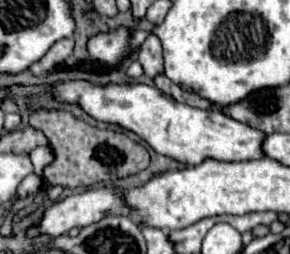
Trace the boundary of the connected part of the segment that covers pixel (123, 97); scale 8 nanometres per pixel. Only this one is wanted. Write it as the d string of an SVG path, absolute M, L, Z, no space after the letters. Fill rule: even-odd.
M70 81L56 85L54 95L62 103L80 103L82 109L98 121L116 123L134 131L156 153L168 155L186 165L198 165L206 157L218 161L250 161L264 157L262 137L266 137L266 133L260 129L250 129L250 125L234 121L216 107L194 109L186 103L178 103L170 95L164 95L160 89L150 85L136 83L98 87L88 81Z

